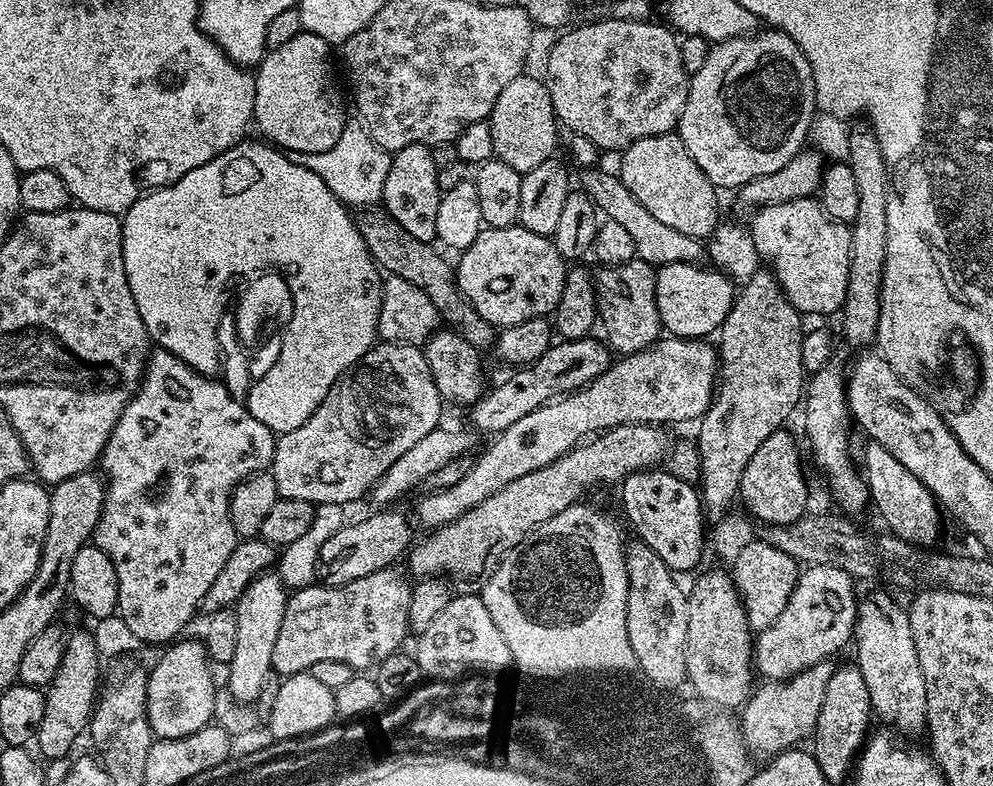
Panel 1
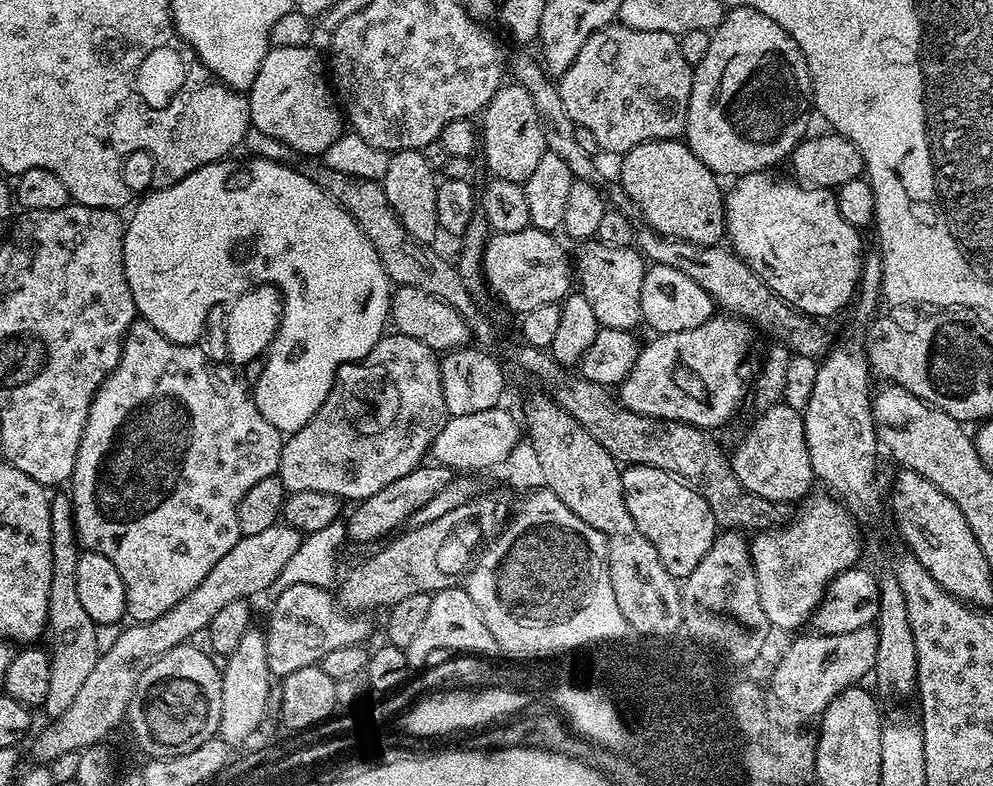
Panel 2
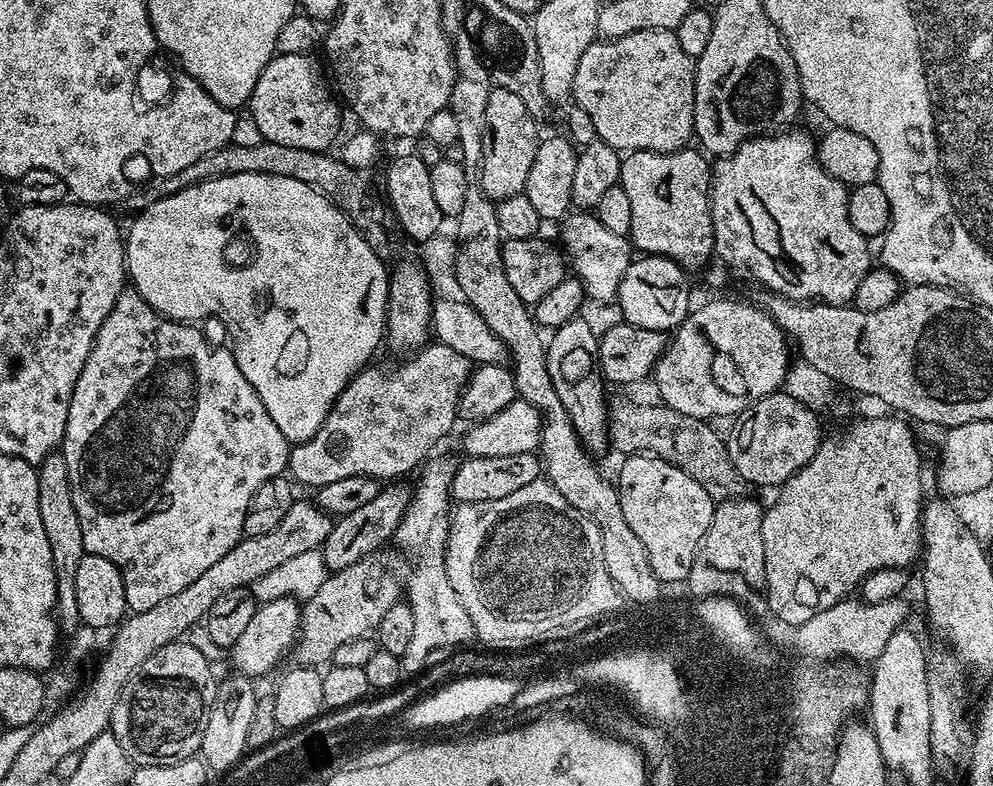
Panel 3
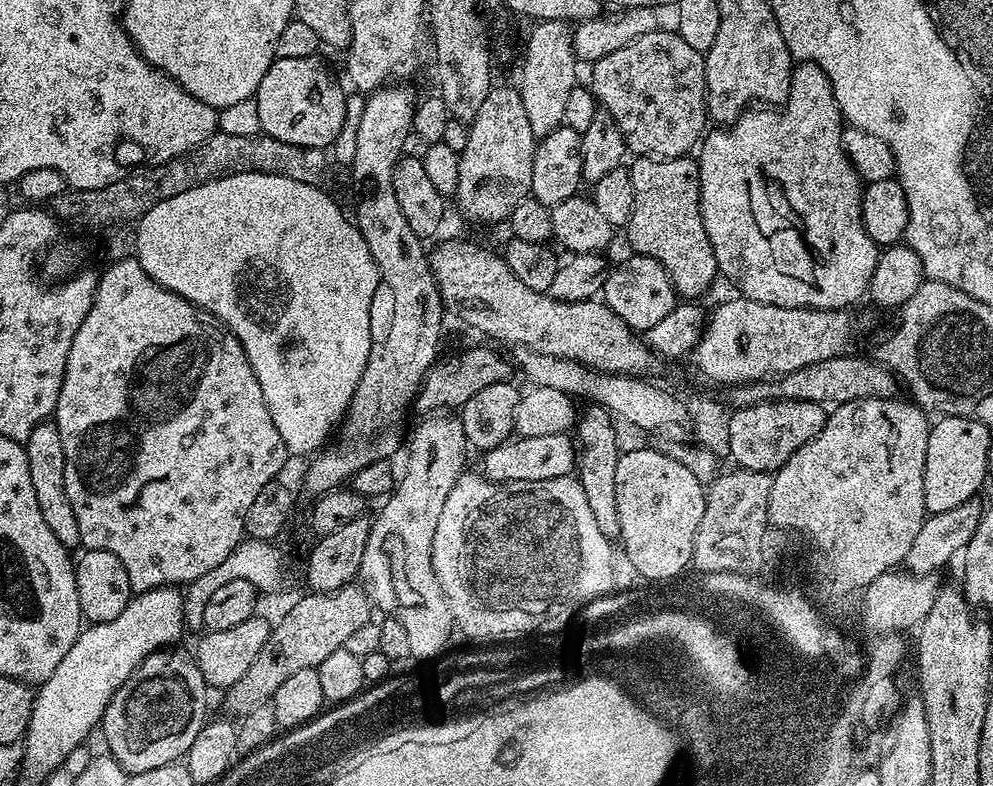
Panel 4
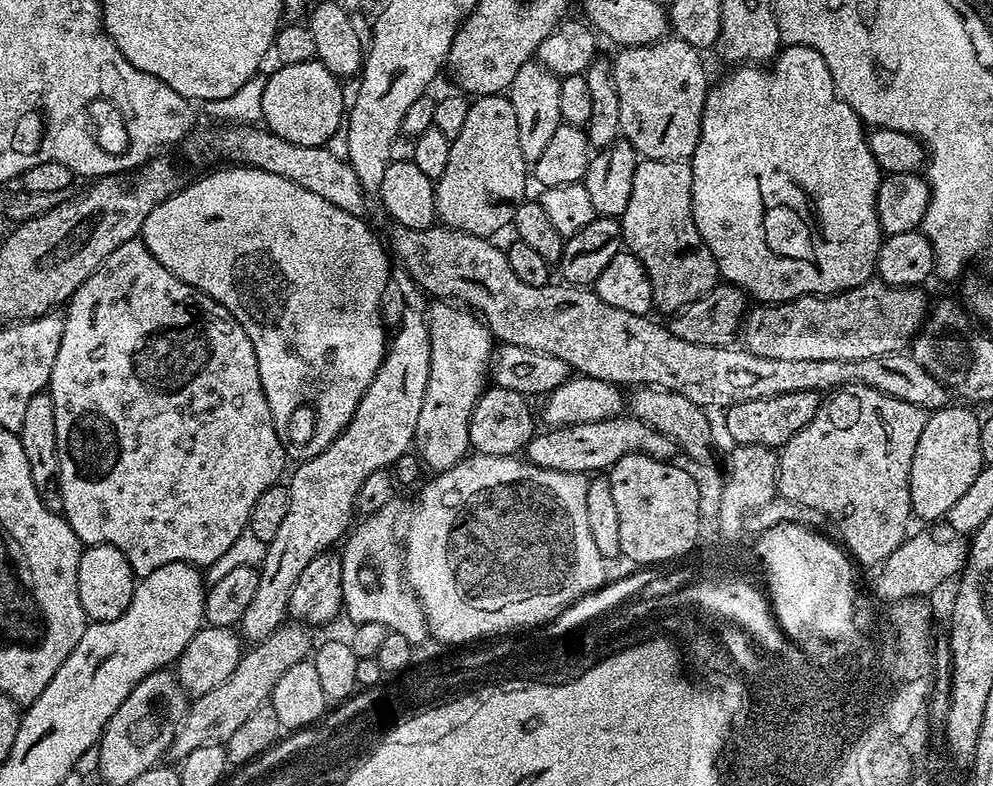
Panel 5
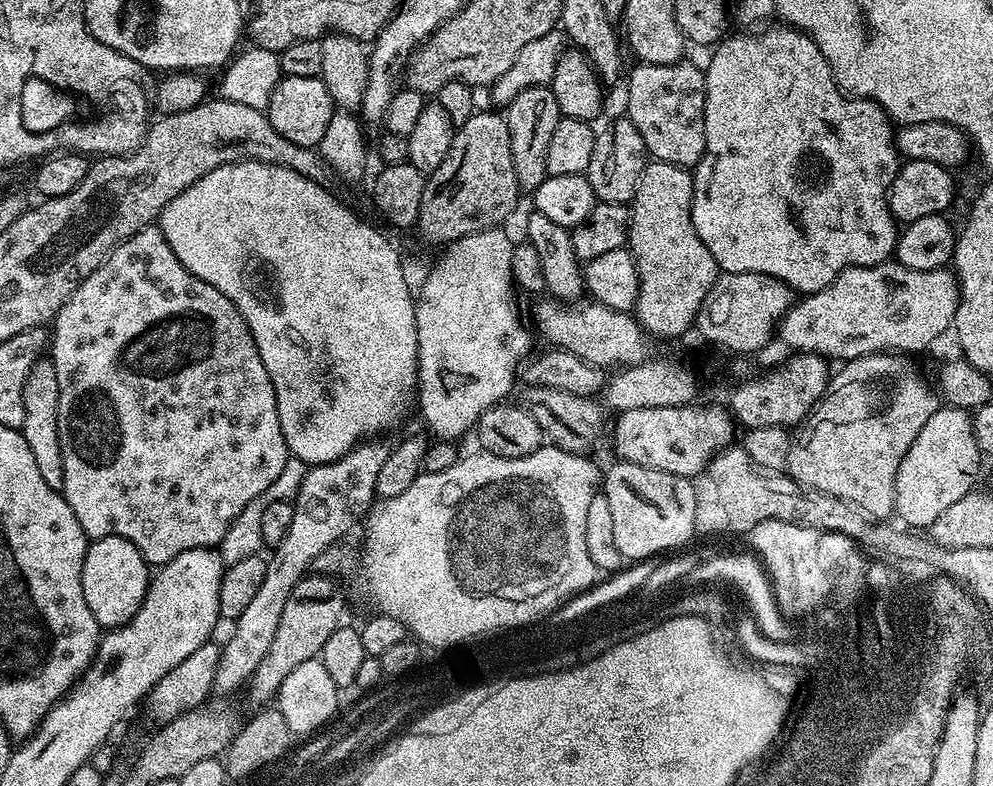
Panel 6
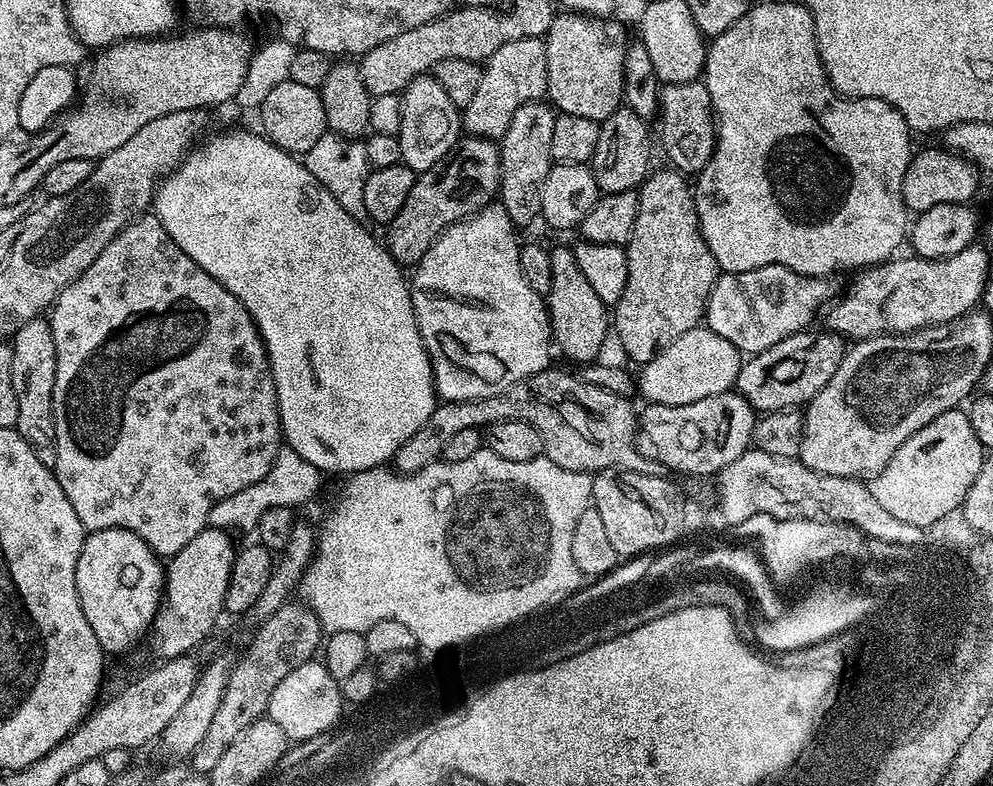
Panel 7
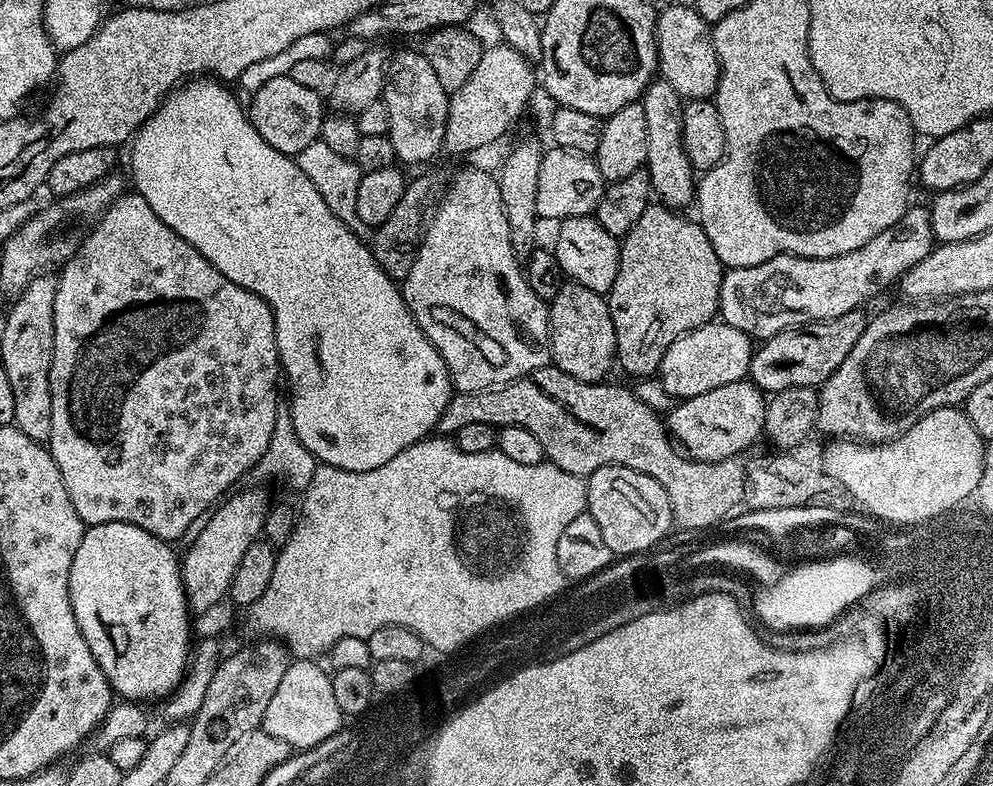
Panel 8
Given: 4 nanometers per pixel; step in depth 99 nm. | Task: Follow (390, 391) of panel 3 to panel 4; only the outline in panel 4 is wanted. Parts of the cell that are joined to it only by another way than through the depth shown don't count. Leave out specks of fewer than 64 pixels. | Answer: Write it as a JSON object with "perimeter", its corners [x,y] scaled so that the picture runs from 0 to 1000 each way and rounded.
{"perimeter":[[[471,443],[460,453],[449,453],[440,457],[435,464],[435,469],[429,476],[427,489],[423,492],[423,499],[419,503],[417,519],[418,523],[427,524],[423,527],[443,527],[448,522],[462,522],[469,511],[473,511],[473,506],[477,506],[477,501],[481,501],[481,496],[486,496],[488,491],[497,491],[502,486],[515,485],[516,473],[518,478],[518,464],[515,457],[511,452],[503,453],[495,443]]]}

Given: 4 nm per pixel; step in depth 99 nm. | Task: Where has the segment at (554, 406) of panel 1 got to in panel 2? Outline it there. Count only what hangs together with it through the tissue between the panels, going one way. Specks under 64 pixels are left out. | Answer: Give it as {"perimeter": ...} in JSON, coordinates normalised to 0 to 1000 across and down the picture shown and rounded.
{"perimeter":[[[719,399],[705,415],[686,422],[666,422],[658,426],[654,438],[650,436],[642,450],[642,461],[634,476],[622,490],[624,513],[642,527],[651,527],[668,534],[686,534],[698,539],[700,545],[721,547],[745,519],[749,503],[754,503],[755,485],[759,468],[753,464],[753,452],[757,448],[757,422],[750,408],[736,399]]]}

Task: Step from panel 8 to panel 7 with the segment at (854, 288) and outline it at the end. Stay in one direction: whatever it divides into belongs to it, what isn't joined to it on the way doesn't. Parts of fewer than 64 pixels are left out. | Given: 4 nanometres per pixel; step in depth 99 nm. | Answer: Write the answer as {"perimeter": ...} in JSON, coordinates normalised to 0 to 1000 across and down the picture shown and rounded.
{"perimeter":[[[782,336],[750,346],[730,346],[722,354],[713,380],[711,415],[731,430],[746,450],[775,445],[775,440],[788,435],[788,430],[809,422],[817,413],[814,411],[821,405],[822,396],[843,375],[838,360],[835,352],[809,351]]]}

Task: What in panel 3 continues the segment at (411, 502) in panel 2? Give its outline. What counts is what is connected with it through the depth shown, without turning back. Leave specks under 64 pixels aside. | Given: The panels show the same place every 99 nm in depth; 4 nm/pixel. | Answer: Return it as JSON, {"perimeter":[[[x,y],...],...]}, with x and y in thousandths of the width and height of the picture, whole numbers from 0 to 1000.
{"perimeter":[[[395,613],[384,620],[382,628],[374,639],[369,639],[369,644],[364,644],[361,649],[341,658],[335,665],[332,679],[324,693],[331,724],[339,728],[348,720],[356,720],[356,715],[369,710],[369,705],[384,701],[390,693],[387,691],[398,683],[401,669],[411,648],[411,640],[414,637],[415,621],[407,617],[407,613]]]}

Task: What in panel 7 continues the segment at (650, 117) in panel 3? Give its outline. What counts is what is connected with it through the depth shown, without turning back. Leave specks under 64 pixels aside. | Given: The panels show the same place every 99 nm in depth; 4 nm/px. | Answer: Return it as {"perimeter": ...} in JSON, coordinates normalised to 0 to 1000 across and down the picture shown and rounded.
{"perimeter":[[[696,102],[690,107],[670,107],[665,113],[665,173],[663,168],[663,183],[669,187],[669,198],[674,210],[680,218],[690,221],[704,221],[715,206],[717,193],[721,190],[721,150],[717,146],[717,131],[715,130],[715,115],[705,102]]]}

